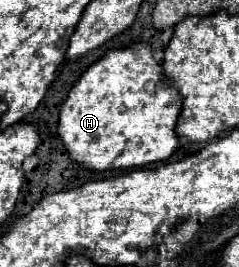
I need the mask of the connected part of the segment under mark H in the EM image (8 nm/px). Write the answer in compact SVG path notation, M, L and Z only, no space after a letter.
M133 45L127 49L109 51L103 59L91 65L81 79L69 91L59 113L57 133L71 161L83 165L91 171L111 171L111 169L135 169L151 163L161 163L171 157L177 149L175 121L181 111L181 97L175 89L163 85L161 65L153 59L149 45Z

